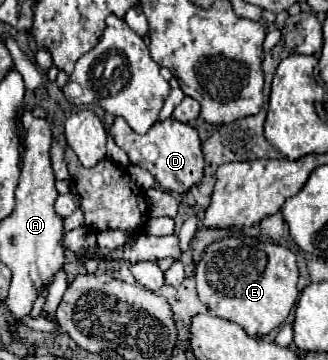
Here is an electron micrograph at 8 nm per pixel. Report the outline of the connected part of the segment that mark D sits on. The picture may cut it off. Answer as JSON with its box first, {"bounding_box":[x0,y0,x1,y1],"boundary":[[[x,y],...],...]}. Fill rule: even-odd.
{"bounding_box":[110,118,204,194],"boundary":[[[116,118],[110,132],[114,142],[128,154],[130,162],[148,170],[156,178],[156,182],[162,186],[162,190],[186,194],[190,188],[202,182],[204,178],[202,142],[198,132],[192,126],[168,118],[164,122],[156,122],[144,136],[140,136],[126,124],[124,118]]]}

